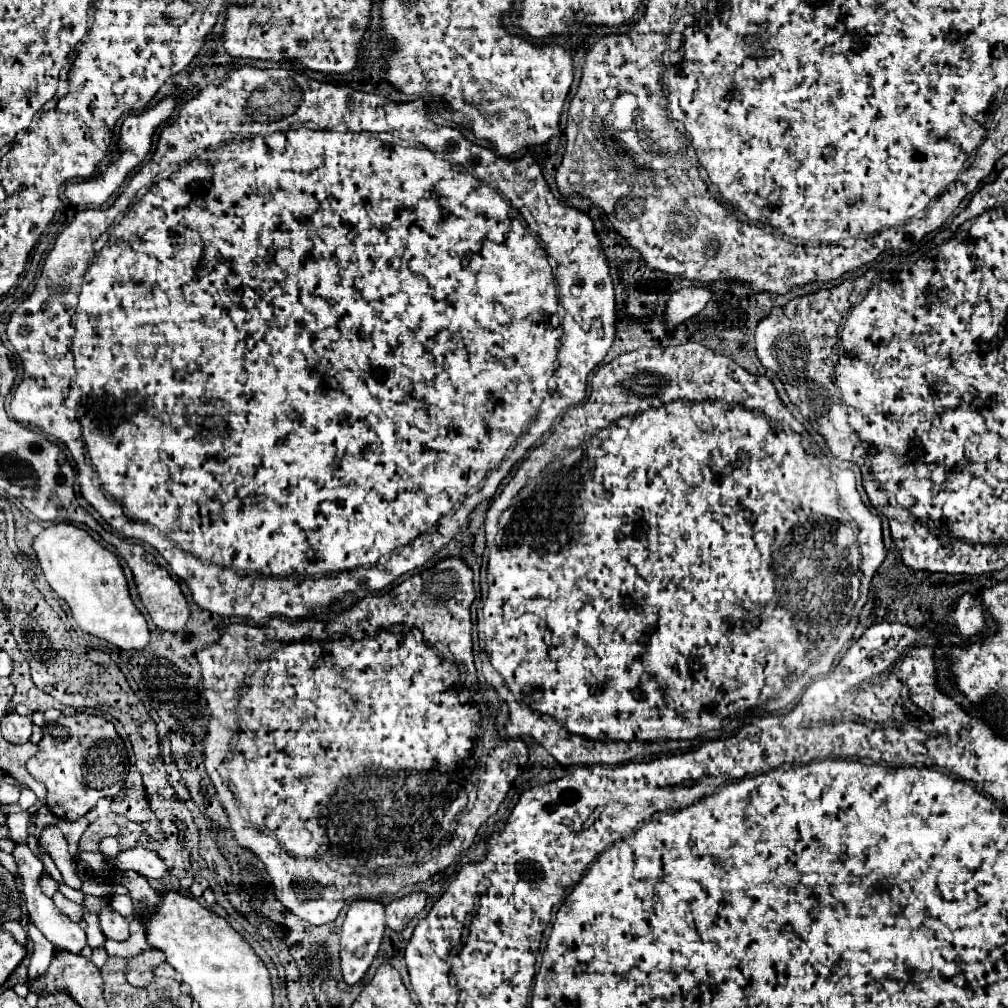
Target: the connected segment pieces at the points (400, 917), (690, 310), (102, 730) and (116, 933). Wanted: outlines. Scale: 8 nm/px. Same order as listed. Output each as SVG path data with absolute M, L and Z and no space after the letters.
M422 891L392 901L390 905L386 905L386 927L396 933L404 931L406 925L424 911L424 907L426 907L426 893Z
M684 287L670 295L664 307L664 323L668 331L678 327L682 321L700 313L710 301L712 291L708 287Z
M80 713L74 717L60 717L58 721L46 723L42 729L44 729L44 737L38 743L38 753L28 759L26 767L28 767L28 773L36 781L46 785L46 789L48 789L46 805L56 817L66 819L66 821L76 821L76 819L84 817L96 805L98 799L114 797L124 787L128 769L130 769L128 753L126 753L124 741L120 739L114 725L106 717Z
M104 907L100 913L100 929L104 933L106 939L114 939L114 941L126 941L128 939L128 921L114 911L112 907Z

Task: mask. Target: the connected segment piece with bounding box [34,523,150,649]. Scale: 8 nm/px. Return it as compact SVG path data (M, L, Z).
M54 523L34 537L34 551L50 587L68 603L82 631L106 639L120 649L144 649L150 631L144 615L130 599L118 557L72 523Z

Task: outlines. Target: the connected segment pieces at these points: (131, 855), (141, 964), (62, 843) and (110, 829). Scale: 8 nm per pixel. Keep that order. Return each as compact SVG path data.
M140 845L122 851L116 857L116 865L122 871L132 869L132 871L144 875L146 879L162 879L162 877L166 877L164 861L154 851L150 851L146 847L140 847Z
M148 949L142 955L136 955L132 959L128 959L126 963L126 981L134 987L146 987L154 975L152 975L152 967L164 963L164 953L160 953L158 949Z
M50 825L42 831L42 837L40 837L44 849L50 853L50 857L54 859L56 867L60 869L62 877L64 877L64 883L70 885L72 889L80 889L82 887L82 879L78 877L78 871L76 871L76 863L72 863L70 855L68 855L68 845L66 845L66 839L62 837L60 829Z
M102 817L102 819L90 823L84 837L80 839L80 849L98 851L98 843L108 835L114 835L114 831L118 831L118 825L110 817Z

